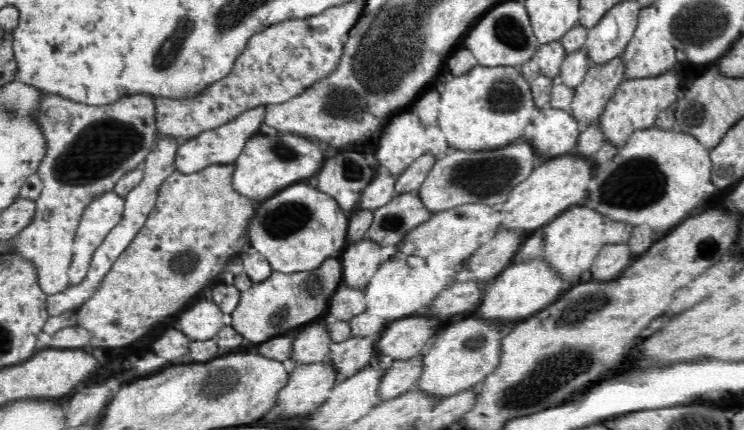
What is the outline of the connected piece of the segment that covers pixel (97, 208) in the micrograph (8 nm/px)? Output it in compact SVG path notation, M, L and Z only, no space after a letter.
M104 191L93 197L81 216L73 240L73 259L67 270L71 285L86 278L94 250L123 219L124 207L125 200L116 191Z

